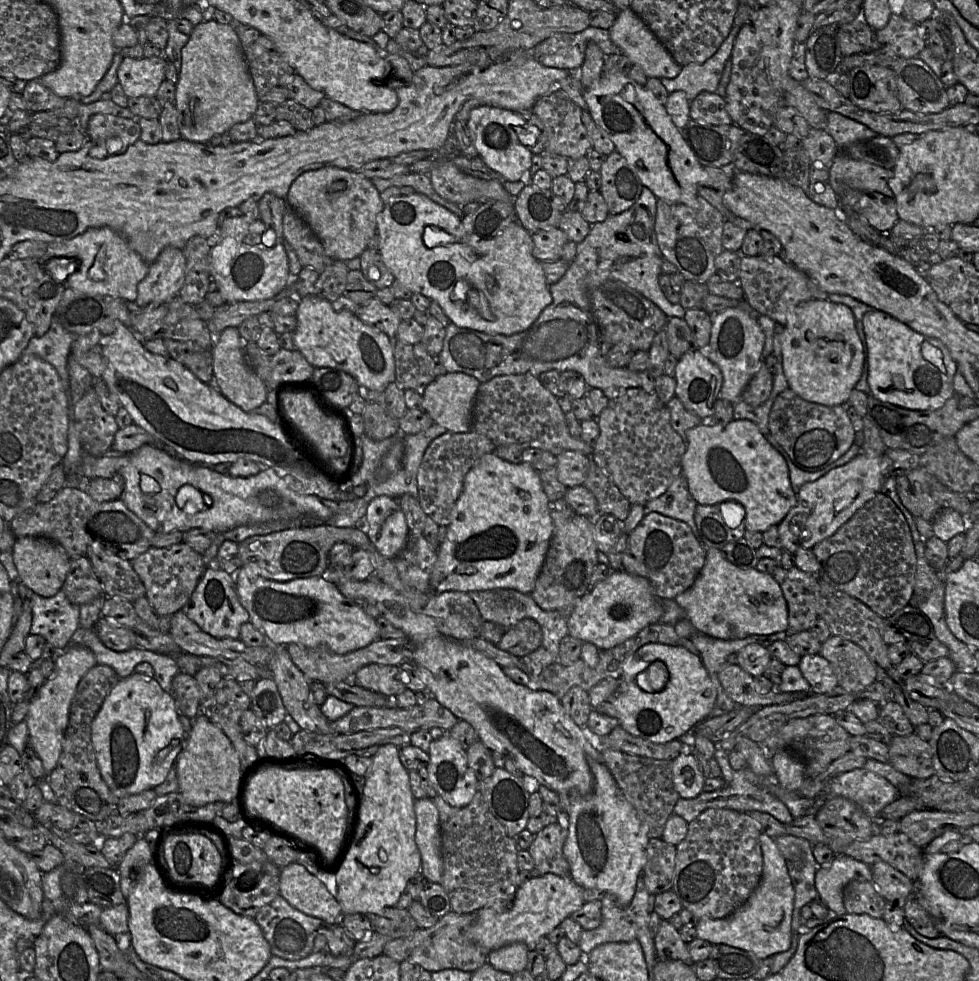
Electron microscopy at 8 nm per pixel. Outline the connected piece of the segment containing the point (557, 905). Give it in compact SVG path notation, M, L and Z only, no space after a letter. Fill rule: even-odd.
M547 873L532 877L519 885L515 898L506 911L497 913L489 907L476 911L474 922L466 929L466 939L475 942L486 952L514 942L522 942L529 950L535 950L541 937L547 937L565 918L582 907L585 903L583 891L584 888L575 883L570 876Z

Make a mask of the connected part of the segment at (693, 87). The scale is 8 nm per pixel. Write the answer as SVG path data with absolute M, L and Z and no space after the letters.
M733 25L721 47L702 64L682 67L675 78L659 78L669 93L684 91L691 102L703 91L716 93L726 62L731 58L739 27Z

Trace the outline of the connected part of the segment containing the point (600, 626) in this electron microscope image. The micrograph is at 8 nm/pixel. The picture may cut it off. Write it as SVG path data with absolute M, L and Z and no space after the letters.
M623 569L613 570L604 581L585 594L567 617L568 634L594 644L600 651L611 649L645 627L659 622L663 615L660 600L650 582Z

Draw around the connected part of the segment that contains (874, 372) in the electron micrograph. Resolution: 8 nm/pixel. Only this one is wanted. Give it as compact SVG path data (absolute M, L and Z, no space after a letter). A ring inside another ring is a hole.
M872 309L862 319L868 349L868 385L870 394L884 402L913 410L936 410L955 394L953 378L957 364L948 348L938 339L920 334L889 314Z

